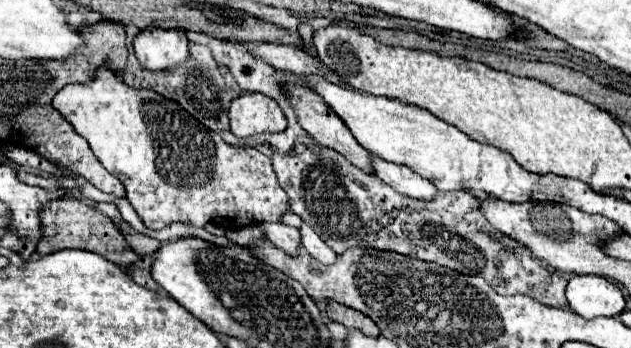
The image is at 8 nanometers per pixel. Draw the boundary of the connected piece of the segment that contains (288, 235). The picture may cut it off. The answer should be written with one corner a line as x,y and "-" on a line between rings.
264,223
262,229
266,231
266,237
270,239
270,243
280,247
286,255
298,253
300,231
296,227
290,227
290,225
284,225
284,223

